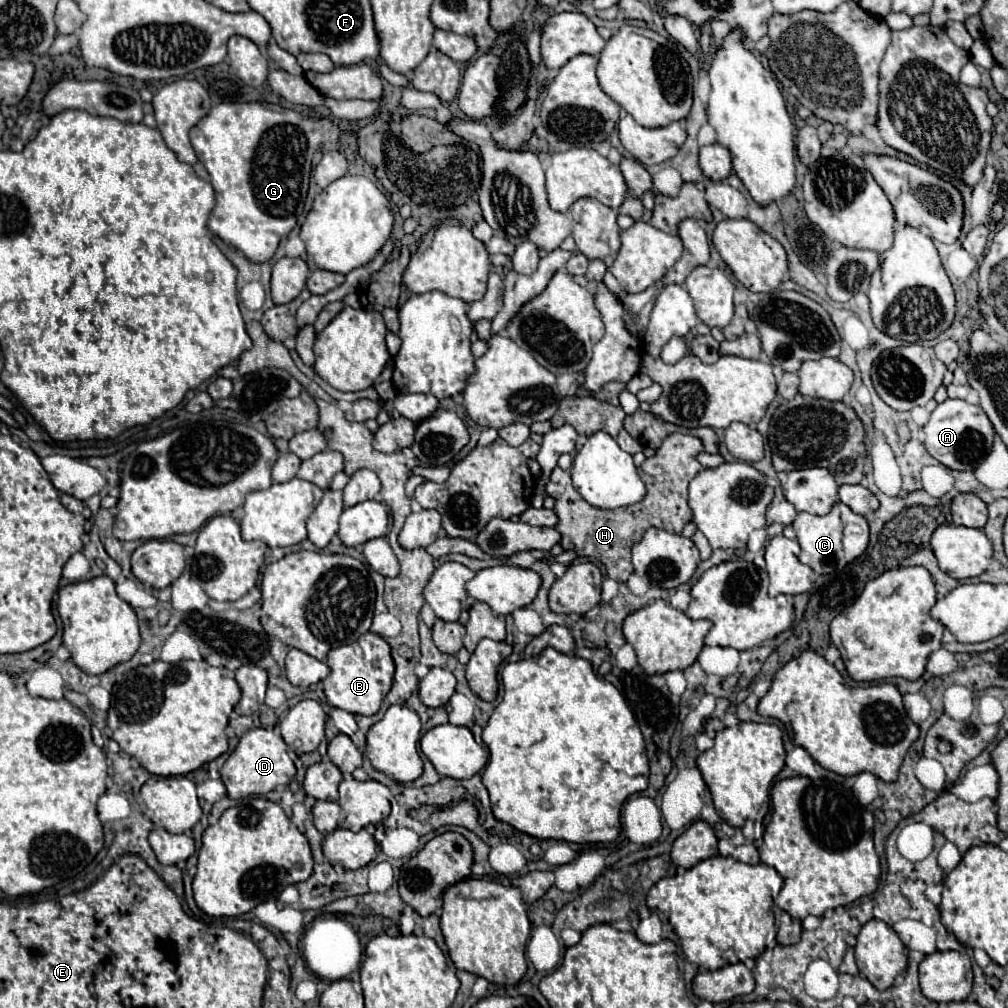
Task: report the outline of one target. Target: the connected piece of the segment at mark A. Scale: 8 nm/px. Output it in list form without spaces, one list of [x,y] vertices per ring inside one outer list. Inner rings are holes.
[[[951,398],[941,402],[923,426],[923,442],[927,452],[951,470],[973,470],[979,462],[983,462],[993,446],[993,434],[993,424],[979,406]]]

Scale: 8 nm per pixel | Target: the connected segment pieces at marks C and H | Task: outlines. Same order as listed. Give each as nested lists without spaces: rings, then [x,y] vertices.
[[[837,502],[825,516],[799,512],[793,522],[793,528],[797,532],[797,542],[801,546],[799,560],[819,574],[833,574],[837,570],[843,570],[853,558],[863,554],[869,544],[867,520],[859,514],[853,514],[853,510],[849,510],[849,506],[845,506],[843,502]]]
[[[671,434],[665,442],[657,448],[655,456],[647,458],[637,470],[647,486],[645,500],[615,508],[615,510],[601,510],[587,504],[581,494],[573,488],[569,472],[561,470],[559,466],[551,472],[549,482],[545,486],[545,494],[555,500],[555,514],[559,516],[557,530],[561,532],[561,546],[565,550],[577,552],[577,556],[597,558],[605,568],[609,578],[615,582],[627,582],[633,574],[633,566],[629,566],[629,550],[643,538],[643,532],[651,526],[663,528],[669,532],[679,534],[687,522],[691,522],[693,514],[687,504],[687,484],[695,478],[703,466],[697,462],[697,454],[703,452],[701,440],[685,434]]]

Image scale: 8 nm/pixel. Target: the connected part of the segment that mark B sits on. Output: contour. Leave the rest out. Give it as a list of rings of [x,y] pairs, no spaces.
[[[373,632],[363,634],[353,644],[329,650],[327,666],[331,668],[331,674],[323,680],[323,692],[327,696],[327,704],[361,716],[373,716],[381,708],[381,702],[387,696],[395,674],[395,664],[391,658],[389,644]]]

